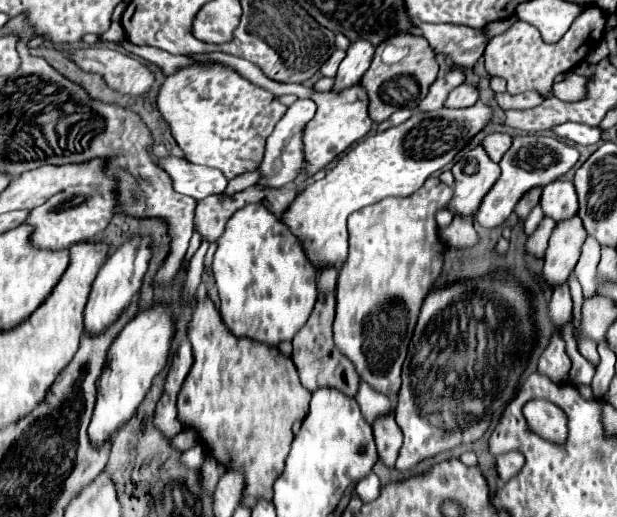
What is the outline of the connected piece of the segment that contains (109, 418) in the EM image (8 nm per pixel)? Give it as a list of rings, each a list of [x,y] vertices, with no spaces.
[[[152,306],[148,310],[140,310],[116,336],[116,340],[108,348],[106,364],[98,378],[98,396],[92,412],[92,422],[88,428],[90,444],[100,450],[108,444],[118,430],[136,414],[136,408],[146,398],[152,378],[162,372],[172,340],[172,314],[164,306]]]

